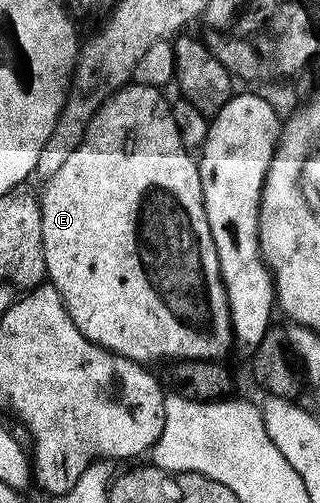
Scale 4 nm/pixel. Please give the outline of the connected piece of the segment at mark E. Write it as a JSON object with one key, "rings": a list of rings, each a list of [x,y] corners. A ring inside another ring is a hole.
{"rings":[[[128,82],[111,93],[93,114],[80,144],[73,150],[57,172],[42,181],[43,192],[38,193],[41,210],[41,238],[47,267],[46,279],[57,290],[69,318],[95,344],[108,348],[118,356],[136,360],[144,366],[151,366],[154,360],[176,362],[178,360],[222,361],[223,355],[233,348],[231,331],[231,311],[227,306],[227,292],[223,289],[223,275],[219,273],[217,246],[209,230],[205,214],[203,187],[199,177],[196,157],[187,150],[181,140],[181,133],[174,121],[172,101],[163,97],[164,93],[148,84]]]}

